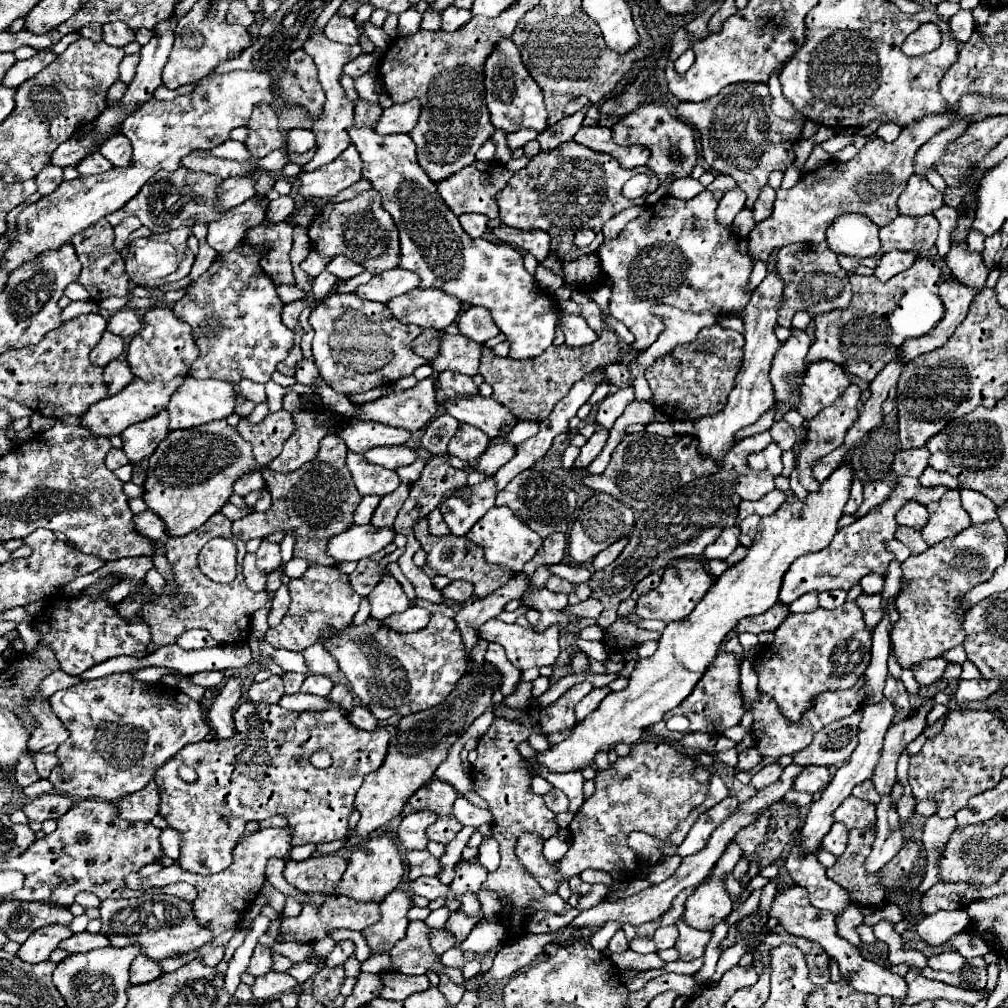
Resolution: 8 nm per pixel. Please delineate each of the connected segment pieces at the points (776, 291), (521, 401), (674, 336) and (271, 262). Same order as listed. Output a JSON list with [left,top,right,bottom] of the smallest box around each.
[[693,256,783,464],[479,328,619,422],[627,304,717,402],[245,222,295,286]]

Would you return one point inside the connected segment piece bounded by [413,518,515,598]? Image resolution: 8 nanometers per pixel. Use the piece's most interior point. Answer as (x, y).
(455, 557)

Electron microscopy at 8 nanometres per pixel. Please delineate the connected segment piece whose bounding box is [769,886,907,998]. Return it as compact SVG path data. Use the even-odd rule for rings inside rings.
M787 886L785 890L777 892L775 902L771 906L769 916L777 918L779 924L793 936L799 938L807 938L811 942L817 942L831 960L835 960L839 964L839 974L841 978L847 978L847 982L859 990L859 992L869 992L875 996L891 996L891 998L903 998L907 994L907 984L899 974L893 974L891 970L879 966L877 962L865 960L859 954L859 948L851 946L845 938L841 938L837 934L837 924L835 924L835 916L831 916L831 912L819 912L819 908L815 908L809 900L807 900L807 890L799 888L799 886Z

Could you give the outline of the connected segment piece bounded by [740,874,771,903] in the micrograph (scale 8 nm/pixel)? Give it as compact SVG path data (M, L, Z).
M758 874L757 876L753 877L751 879L751 882L749 882L749 884L747 885L747 888L744 889L740 901L741 903L744 903L745 900L747 899L748 895L756 890L756 889L762 889L765 885L767 885L771 880L768 878L764 878L763 876L761 876L760 874Z

